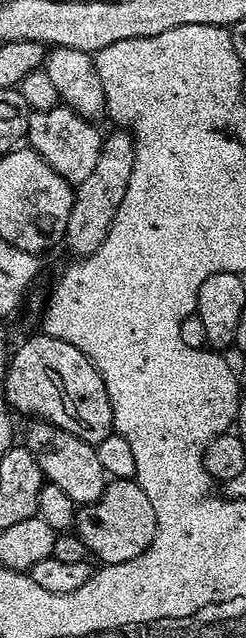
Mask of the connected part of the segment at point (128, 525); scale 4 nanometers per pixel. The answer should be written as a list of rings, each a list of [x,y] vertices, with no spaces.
[[[112,479],[94,503],[76,510],[74,532],[86,543],[89,554],[104,565],[126,563],[138,559],[154,539],[158,528],[156,506],[146,499],[146,491],[134,479]]]

